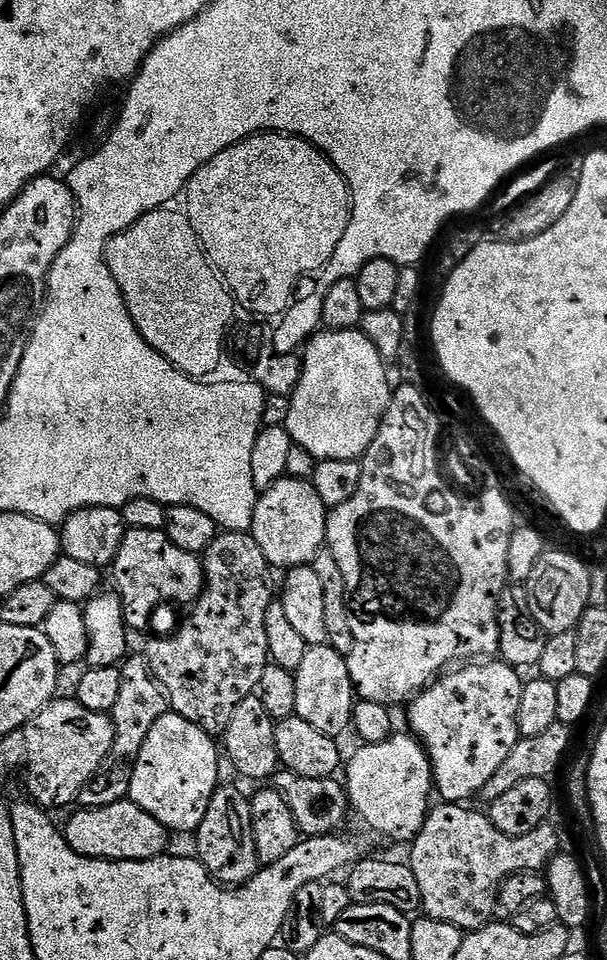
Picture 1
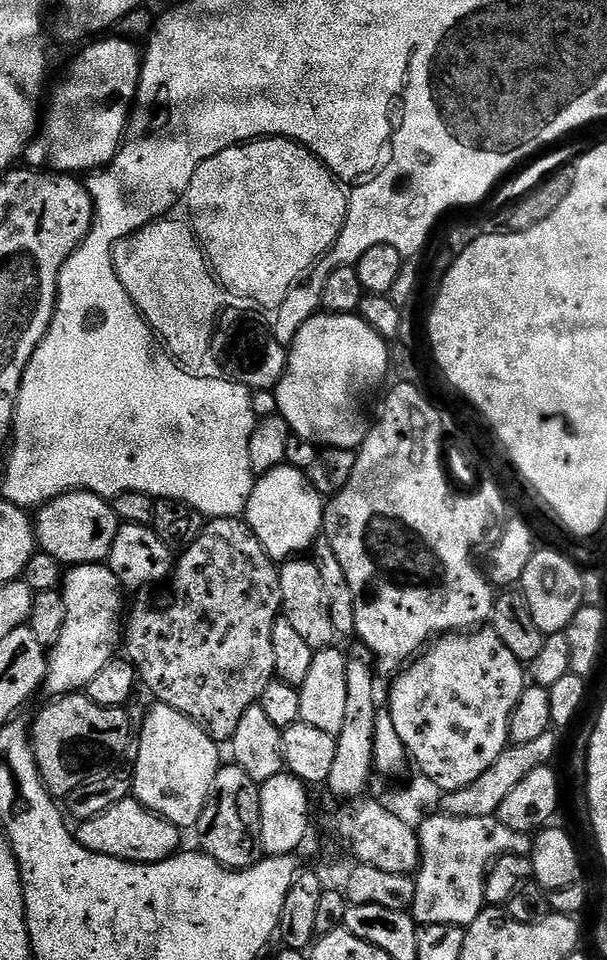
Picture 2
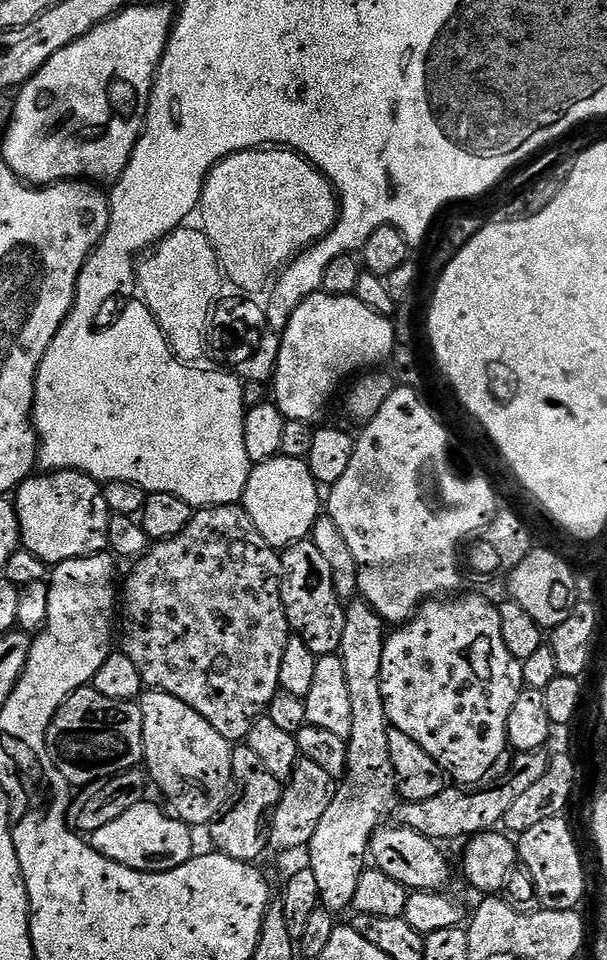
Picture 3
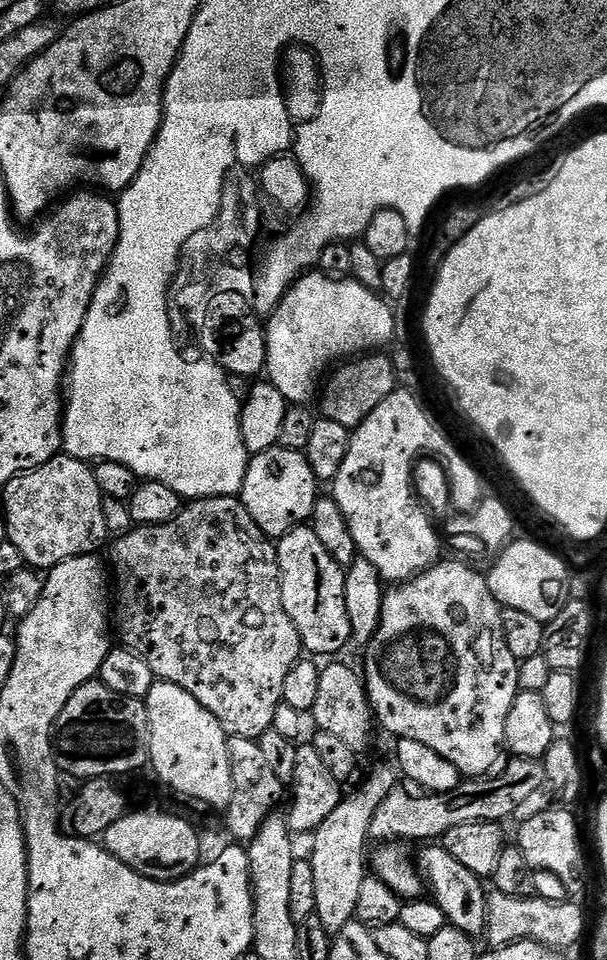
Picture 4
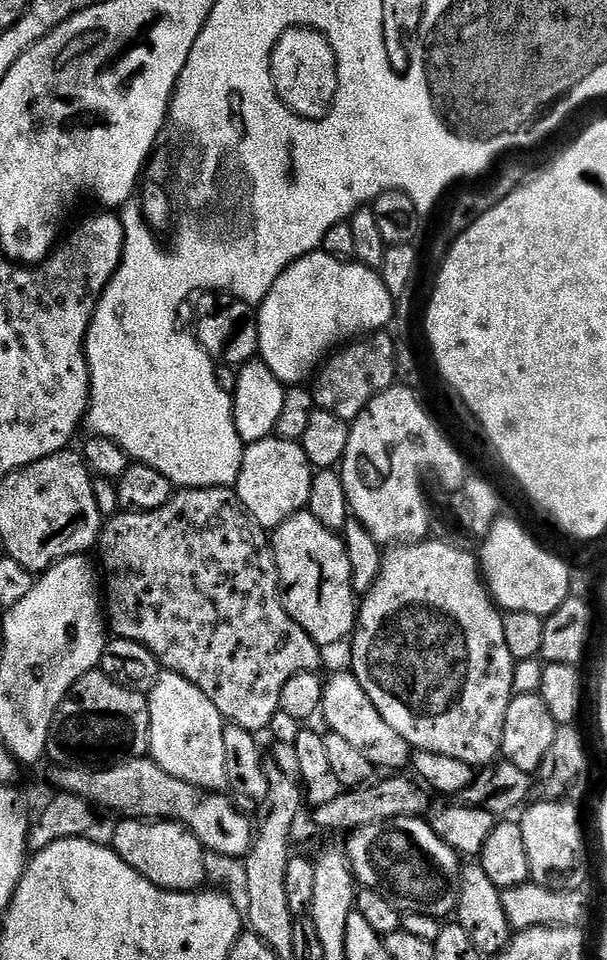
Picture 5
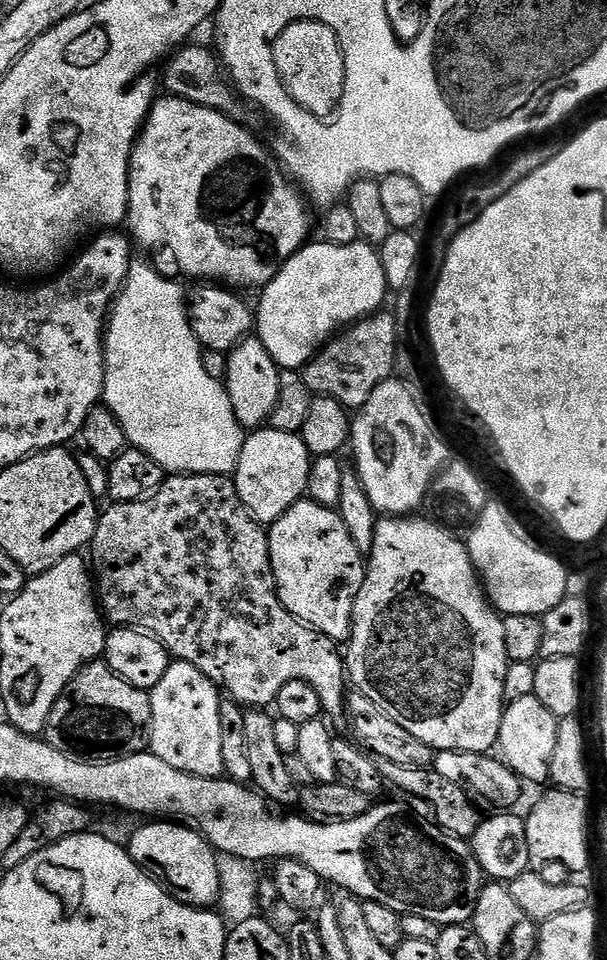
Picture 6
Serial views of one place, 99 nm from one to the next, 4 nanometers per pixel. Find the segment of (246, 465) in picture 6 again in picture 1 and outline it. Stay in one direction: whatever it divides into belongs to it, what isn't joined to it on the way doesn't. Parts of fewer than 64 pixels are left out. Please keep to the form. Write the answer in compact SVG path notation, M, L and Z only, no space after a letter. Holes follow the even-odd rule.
M285 475L284 479L274 482L274 486L265 488L259 493L250 534L256 539L258 546L262 546L262 554L266 554L273 569L303 568L311 565L312 559L319 554L321 548L325 547L328 535L328 512L311 482L295 480L292 476Z

